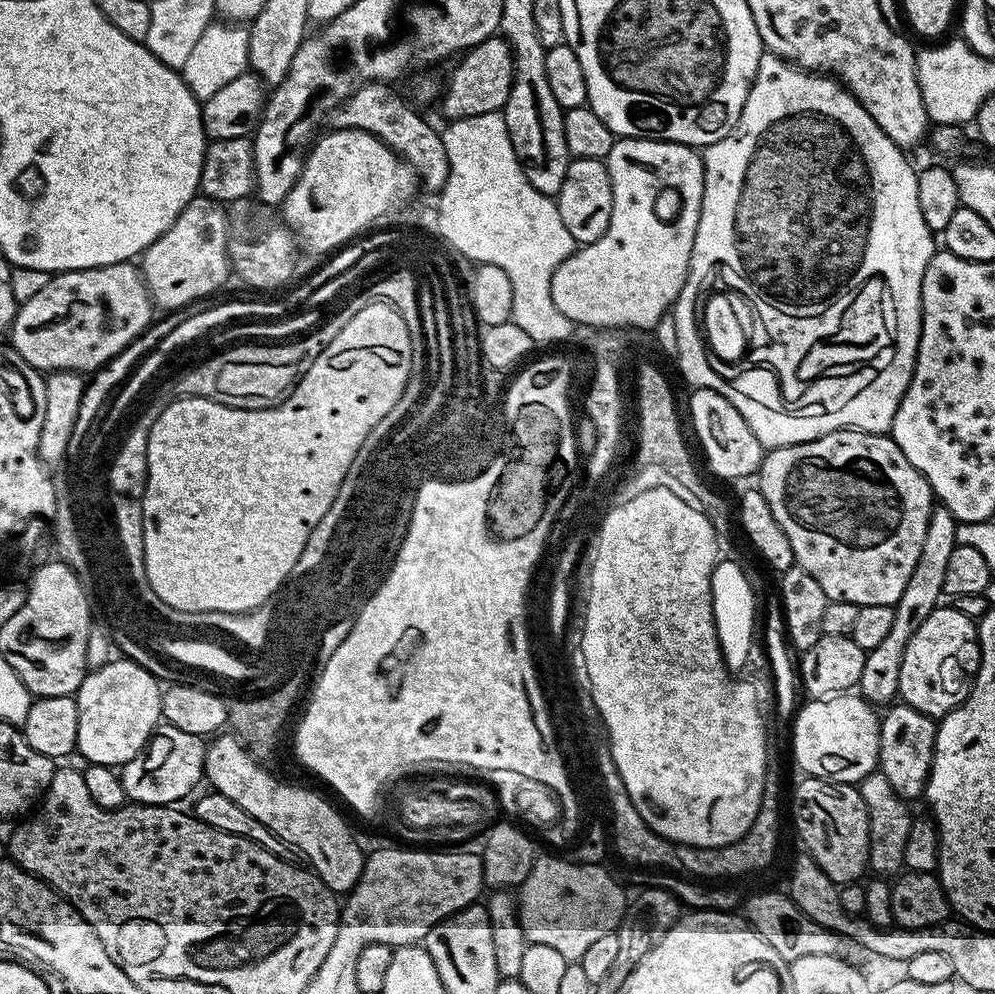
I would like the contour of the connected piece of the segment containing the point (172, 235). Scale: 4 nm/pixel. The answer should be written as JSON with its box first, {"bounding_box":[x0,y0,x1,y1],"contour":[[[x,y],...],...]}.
{"bounding_box":[142,194,230,309],"contour":[[[197,194],[174,223],[142,253],[143,260],[144,284],[157,309],[180,308],[192,300],[219,293],[230,279],[225,205],[209,196]]]}

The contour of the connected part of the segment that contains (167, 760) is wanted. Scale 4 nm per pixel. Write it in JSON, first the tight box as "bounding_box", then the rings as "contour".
{"bounding_box":[119,723,205,806],"contour":[[[161,723],[149,738],[148,745],[119,769],[128,800],[137,804],[176,806],[181,803],[179,800],[186,799],[188,795],[191,797],[204,780],[205,747],[201,737]]]}

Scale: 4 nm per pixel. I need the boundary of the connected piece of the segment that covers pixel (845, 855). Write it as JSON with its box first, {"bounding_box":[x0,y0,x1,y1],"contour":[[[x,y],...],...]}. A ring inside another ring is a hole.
{"bounding_box":[792,776,870,886],"contour":[[[817,776],[801,779],[796,793],[792,796],[792,820],[796,823],[796,832],[805,844],[807,855],[818,862],[827,876],[837,886],[859,881],[860,875],[868,868],[868,847],[870,846],[870,822],[866,802],[862,802],[862,794],[855,784],[836,784],[833,780],[819,780]]]}

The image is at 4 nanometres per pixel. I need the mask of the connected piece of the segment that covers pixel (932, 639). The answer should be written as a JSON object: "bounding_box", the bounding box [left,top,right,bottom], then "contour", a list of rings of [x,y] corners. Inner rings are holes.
{"bounding_box":[899,606,978,718],"contour":[[[937,606],[930,618],[926,618],[926,622],[914,630],[914,638],[910,638],[906,654],[902,654],[900,671],[899,699],[933,718],[950,714],[968,695],[970,669],[978,656],[977,649],[973,647],[978,640],[977,625],[956,607],[944,607]],[[968,644],[972,644],[972,648]]]}

